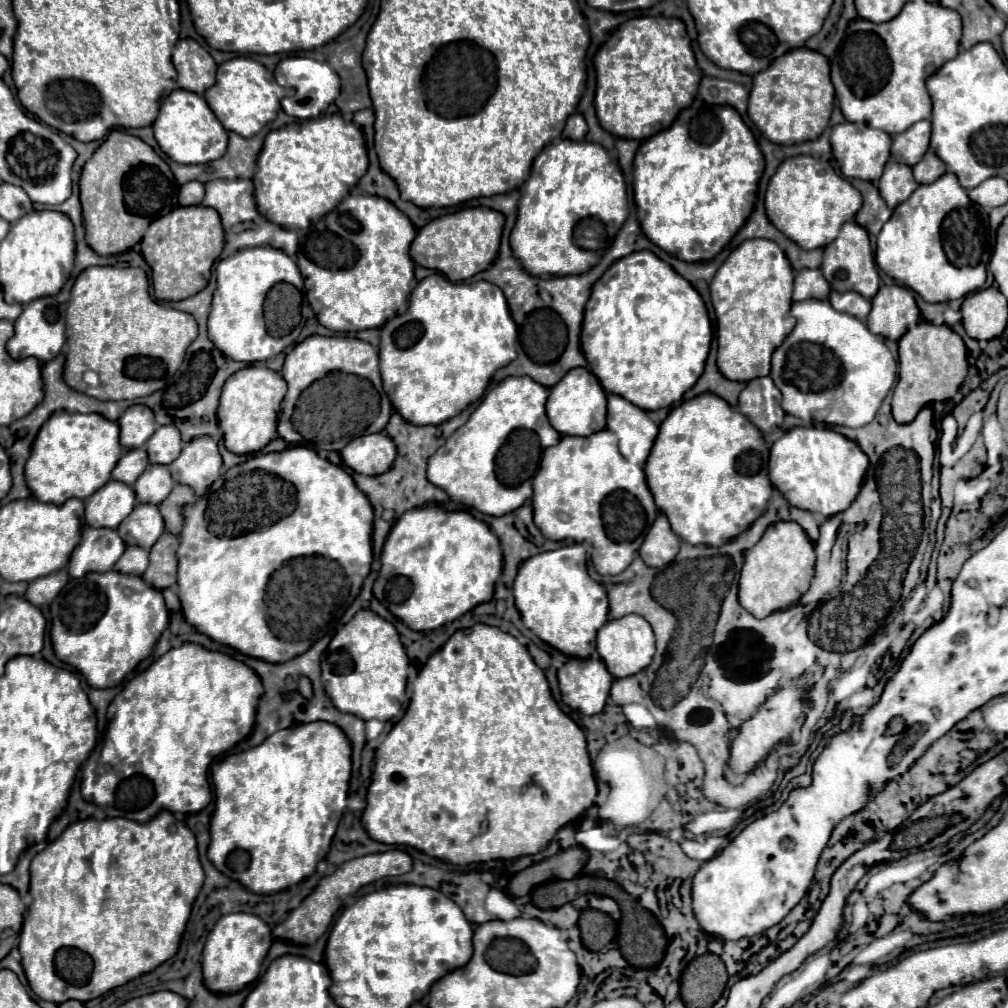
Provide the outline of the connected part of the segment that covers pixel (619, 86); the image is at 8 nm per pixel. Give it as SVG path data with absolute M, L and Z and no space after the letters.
M666 16L632 18L620 24L594 56L596 114L600 126L626 140L646 140L676 120L698 92L702 72L694 60L684 22Z

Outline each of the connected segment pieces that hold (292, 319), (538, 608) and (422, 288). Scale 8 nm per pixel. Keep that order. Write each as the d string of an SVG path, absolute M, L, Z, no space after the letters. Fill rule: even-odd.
M264 246L240 250L234 256L218 262L216 282L218 282L218 288L214 292L212 310L208 316L208 336L216 344L216 348L224 352L224 356L228 356L230 360L248 362L248 364L266 362L276 354L280 354L290 344L290 338L272 338L272 336L290 334L292 328L300 324L302 316L292 314L292 304L264 306L266 292L278 282L294 284L300 292L304 290L300 270L288 254L276 248L264 248ZM264 318L266 318L266 324L264 324ZM266 328L272 336L266 332Z
M582 544L528 558L514 580L514 598L524 624L552 648L574 658L588 658L596 650L596 632L608 622L608 598L604 586L588 576Z
M430 274L410 294L410 306L404 316L388 320L380 330L379 368L392 406L410 424L442 424L458 416L468 404L482 398L492 374L517 357L518 327L514 324L506 298L490 282L450 282L442 274Z

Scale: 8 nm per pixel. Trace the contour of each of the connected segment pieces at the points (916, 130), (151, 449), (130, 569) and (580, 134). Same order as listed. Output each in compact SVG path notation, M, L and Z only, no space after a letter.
M920 120L914 126L910 126L906 132L896 134L892 138L892 160L914 166L922 160L924 152L930 144L930 120Z
M160 426L144 448L152 464L164 464L164 466L170 464L172 460L176 460L176 456L180 456L180 450L182 450L178 428Z
M128 546L114 566L116 572L134 574L134 576L142 576L146 568L148 568L148 550L136 546Z
M576 112L576 114L572 114L572 116L568 118L568 122L566 122L564 130L562 130L562 138L570 138L570 140L584 140L586 132L588 132L588 124L586 124L586 120L584 120L582 114Z

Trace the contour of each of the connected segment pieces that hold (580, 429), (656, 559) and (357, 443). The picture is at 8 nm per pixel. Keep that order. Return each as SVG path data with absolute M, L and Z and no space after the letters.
M586 368L570 370L560 380L560 384L550 388L550 396L546 402L546 416L552 428L556 428L556 432L560 432L562 436L590 436L594 432L604 430L606 428L606 394L600 382L596 380L596 376L592 376L592 372L588 372Z
M660 514L656 518L656 524L646 534L646 544L640 546L638 554L644 560L646 566L652 568L664 568L668 566L680 550L680 538L670 530L668 518Z
M386 432L368 434L352 440L340 452L344 464L358 474L378 476L388 472L396 458L396 446Z

